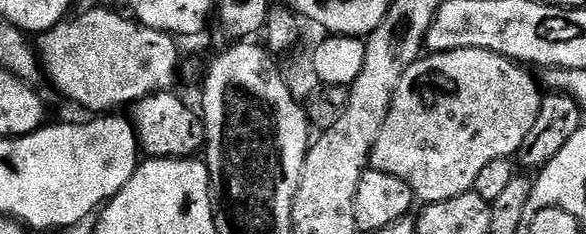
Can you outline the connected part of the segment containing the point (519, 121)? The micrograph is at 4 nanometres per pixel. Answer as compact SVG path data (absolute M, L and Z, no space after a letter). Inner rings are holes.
M456 49L455 51L435 51L423 54L400 77L397 89L394 90L394 99L390 102L390 112L378 133L378 140L370 151L369 166L380 173L388 173L392 177L400 177L412 189L415 200L423 204L448 201L452 197L460 197L473 192L476 177L484 170L484 165L497 159L510 159L517 156L520 145L524 145L524 137L536 122L536 113L540 113L540 105L544 98L543 92L538 92L538 87L530 77L529 70L515 63L513 59L506 59L484 49Z

